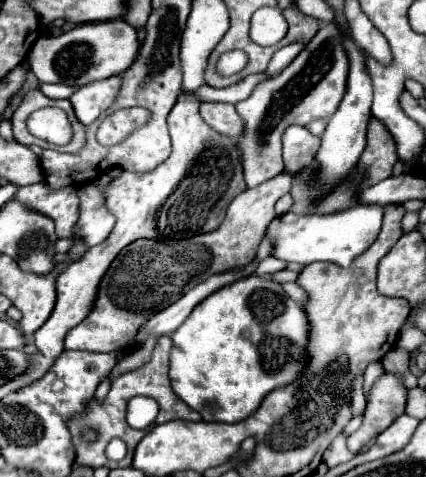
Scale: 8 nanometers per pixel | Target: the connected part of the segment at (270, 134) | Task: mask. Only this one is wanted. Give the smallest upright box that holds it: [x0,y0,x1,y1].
[236,22,348,188]

